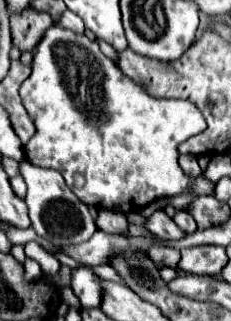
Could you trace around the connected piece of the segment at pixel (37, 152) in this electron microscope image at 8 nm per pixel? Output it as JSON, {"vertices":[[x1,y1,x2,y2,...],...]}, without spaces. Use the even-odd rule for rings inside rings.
{"vertices":[[57,24,47,28,41,42,35,46,31,68,31,76,21,84,23,106,35,124,35,136,25,146,25,156,35,166,59,170,79,200,97,208,127,214,159,198,175,197,186,192,198,196,214,195,215,183,203,175,197,178,187,176,177,162,177,146,189,136,205,130,203,114,199,114,195,104,187,100,159,100,149,96,143,88,139,88,139,84,123,76,123,72,107,56,103,56,97,42],[77,174,85,180,79,188,73,184]]}

